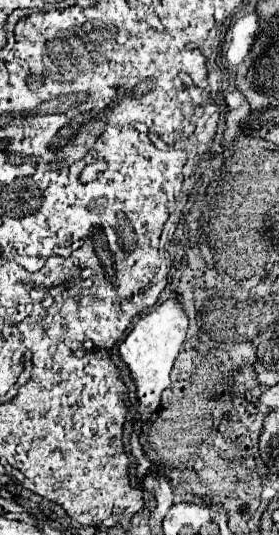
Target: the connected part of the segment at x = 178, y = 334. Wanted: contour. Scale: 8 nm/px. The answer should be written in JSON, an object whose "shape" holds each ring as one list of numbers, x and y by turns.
{"shape":[[169,298,167,302,155,306,155,310,151,310,149,314,141,316,139,322,133,326,133,330,129,332,129,336,119,346,119,356,129,368,129,374,133,378,133,382,135,382,137,400,139,400,139,408,137,408,139,418,133,422,133,434,131,434,131,456,137,460,137,474,142,474,145,471,148,462,149,473,153,472,153,470,157,470,157,474,161,472,161,468,157,468,145,456,143,446,139,444,141,424,145,420,149,420,149,416,153,412,157,412,157,408,159,408,161,392,169,386,169,372,173,368,173,362,175,362,179,350,181,350,181,344,185,342,185,332,187,332,187,316,185,316,181,304,175,298]]}

